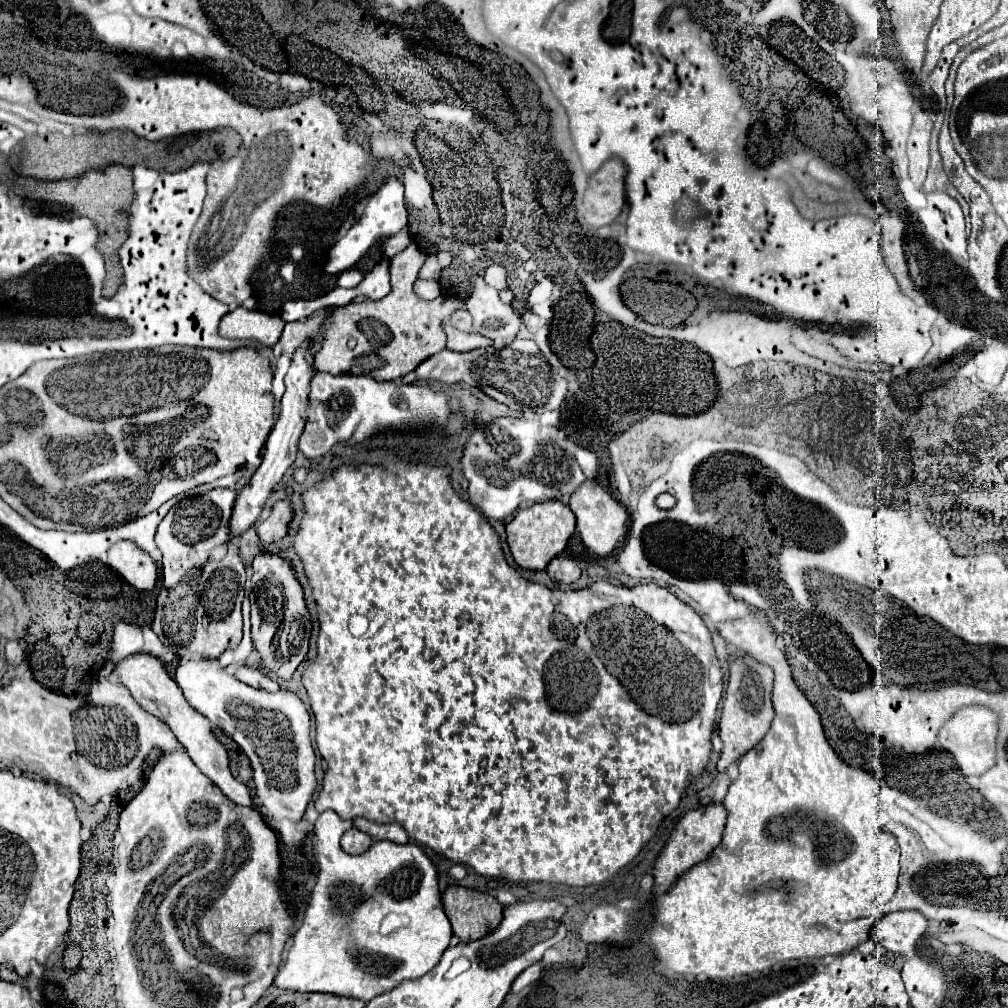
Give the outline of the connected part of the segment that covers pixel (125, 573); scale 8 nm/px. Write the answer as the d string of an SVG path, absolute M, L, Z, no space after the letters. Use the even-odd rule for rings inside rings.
M133 542L113 544L109 550L107 566L139 592L149 592L155 588L157 564L151 560L149 554L139 550Z

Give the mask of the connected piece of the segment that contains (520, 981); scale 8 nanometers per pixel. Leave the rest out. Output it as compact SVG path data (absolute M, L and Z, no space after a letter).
M539 964L529 966L527 970L523 970L523 972L515 978L515 982L513 982L513 986L511 986L511 992L513 992L513 994L521 992L527 984L531 984L531 982L539 980L539 976L541 976L541 968L539 968Z

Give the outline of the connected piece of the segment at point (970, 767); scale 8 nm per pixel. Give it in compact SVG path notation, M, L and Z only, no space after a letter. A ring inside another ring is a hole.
M985 706L961 708L939 732L939 748L949 752L963 776L981 776L995 766L995 742L999 734L999 716Z

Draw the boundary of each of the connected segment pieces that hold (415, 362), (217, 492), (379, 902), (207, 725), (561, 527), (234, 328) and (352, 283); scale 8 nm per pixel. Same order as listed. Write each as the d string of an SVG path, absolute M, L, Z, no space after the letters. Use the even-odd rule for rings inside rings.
M411 244L403 252L399 252L391 260L391 292L389 296L381 300L367 300L361 304L347 304L343 308L335 308L333 316L325 322L325 338L321 342L321 350L315 354L315 370L319 372L331 372L331 374L369 374L375 380L399 380L405 374L413 372L423 360L429 356L441 352L445 348L445 334L441 328L443 318L451 316L451 312L465 308L465 298L435 298L435 300L423 300L413 292L413 282L417 280L417 270L421 268L421 262L425 260L425 252ZM353 336L357 340L357 346L353 350L347 348L347 340Z
M215 488L211 492L183 498L157 528L157 548L163 552L163 590L157 596L153 632L167 646L193 648L203 658L219 658L221 652L235 648L241 642L241 604L245 594L245 566L239 558L239 550L229 530L229 518L235 504L235 492L227 488Z
M325 810L315 822L319 878L313 886L303 924L295 932L287 958L273 980L273 986L279 990L331 992L369 1002L371 998L395 988L401 980L427 974L449 946L453 932L441 904L435 864L425 850L415 842L395 844L383 840L375 842L369 852L351 856L341 850L339 840L352 826L352 820L339 818L333 810Z
M139 652L139 654L133 654L125 660L121 660L115 668L115 672L111 674L111 680L119 680L129 692L131 696L147 710L151 712L153 716L161 718L169 728L171 732L175 734L175 738L185 746L187 754L191 756L191 760L197 764L197 768L213 780L213 784L235 804L239 806L253 806L251 802L251 792L245 784L237 782L231 772L229 772L229 756L227 756L227 750L225 746L213 736L213 730L211 730L211 722L201 716L197 710L193 710L189 706L189 702L185 700L181 688L175 684L175 680L165 672L163 668L163 662L147 652Z
M541 502L527 508L521 508L517 516L505 526L507 544L513 560L527 570L545 570L549 560L561 554L575 530L575 514L563 502Z
M237 308L221 320L219 330L223 336L229 338L255 340L263 346L273 346L283 332L283 326L285 322L277 314Z
M357 268L346 270L338 276L337 285L347 289L354 288L363 280L364 275Z

